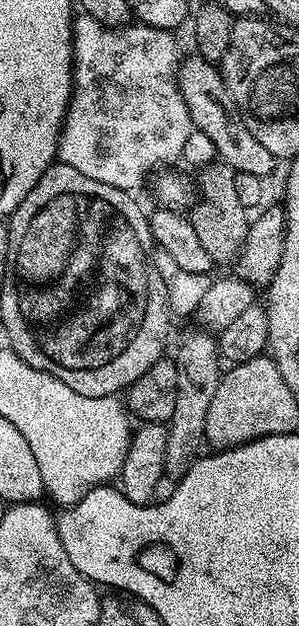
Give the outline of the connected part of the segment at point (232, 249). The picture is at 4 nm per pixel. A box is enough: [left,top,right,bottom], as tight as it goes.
[191,163,251,266]

